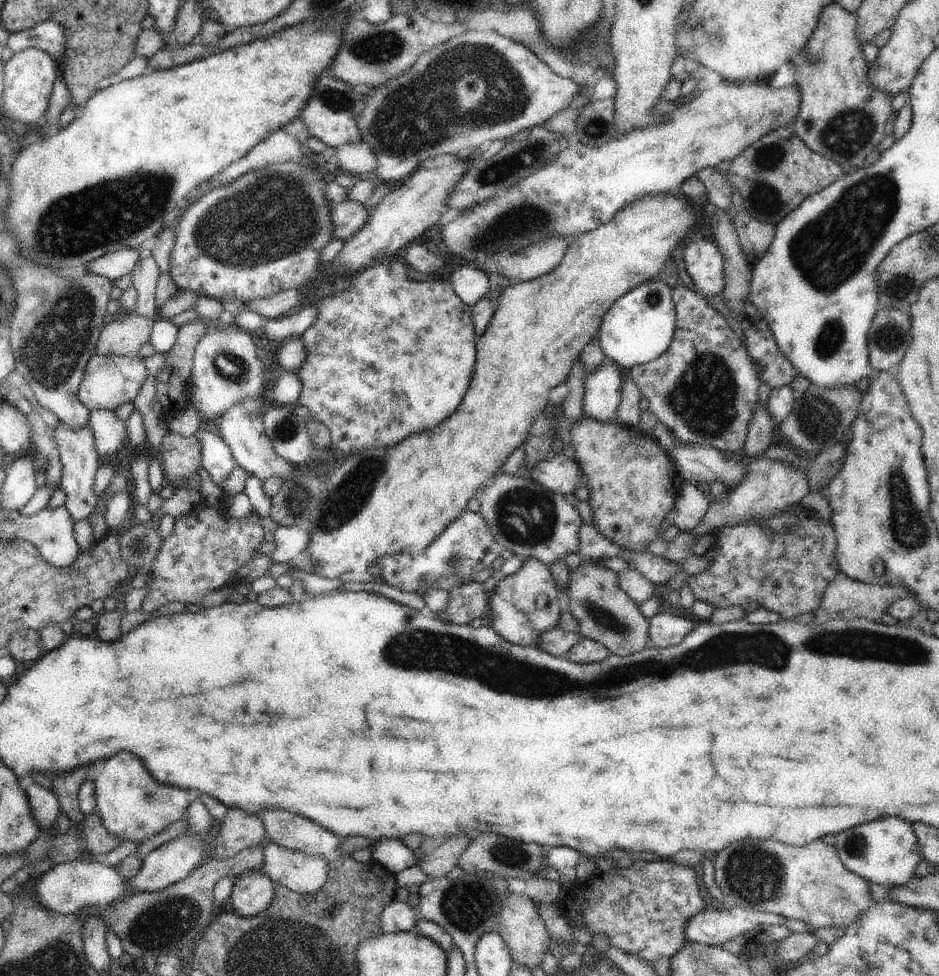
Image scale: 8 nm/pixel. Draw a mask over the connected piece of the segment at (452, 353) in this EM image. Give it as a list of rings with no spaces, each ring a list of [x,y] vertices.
[[[392,258],[372,264],[370,267],[351,275],[349,277],[351,283],[347,287],[335,293],[328,291],[313,303],[317,312],[316,318],[300,337],[304,348],[307,348],[307,360],[304,360],[297,373],[302,388],[295,404],[296,406],[306,406],[310,410],[312,418],[326,426],[331,432],[333,446],[349,455],[358,453],[361,449],[382,448],[382,446],[398,444],[400,440],[404,440],[406,436],[410,436],[414,432],[434,428],[436,424],[446,420],[446,416],[450,416],[458,408],[464,392],[468,390],[468,382],[470,382],[472,372],[474,372],[478,338],[474,334],[474,324],[472,324],[473,308],[462,302],[448,278],[434,278],[424,280],[424,282],[416,281],[408,277],[409,267],[408,264],[400,262],[399,259]]]

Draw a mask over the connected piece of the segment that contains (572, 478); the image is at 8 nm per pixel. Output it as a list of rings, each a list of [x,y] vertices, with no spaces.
[[[560,452],[542,459],[531,468],[532,480],[561,495],[574,494],[573,490],[583,479],[579,464],[572,456]]]

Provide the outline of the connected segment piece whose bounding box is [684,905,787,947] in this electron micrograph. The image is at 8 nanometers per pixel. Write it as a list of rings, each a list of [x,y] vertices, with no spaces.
[[[729,905],[726,910],[700,911],[694,913],[685,924],[684,938],[695,943],[721,946],[734,936],[745,935],[754,926],[785,926],[786,918],[774,912],[748,910],[744,907]]]

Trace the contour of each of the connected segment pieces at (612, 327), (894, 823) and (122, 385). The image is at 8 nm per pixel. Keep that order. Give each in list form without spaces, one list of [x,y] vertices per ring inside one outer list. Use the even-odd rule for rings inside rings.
[[[658,278],[646,281],[621,296],[602,315],[596,333],[607,360],[615,361],[625,371],[633,366],[649,363],[666,352],[676,330],[671,289]]]
[[[896,816],[874,820],[870,824],[856,826],[836,836],[836,850],[842,864],[868,882],[886,885],[888,888],[905,887],[916,878],[914,872],[923,860],[922,847],[912,826]]]
[[[92,355],[86,363],[78,398],[91,411],[106,409],[115,411],[123,404],[133,402],[149,375],[144,359],[138,355]]]

